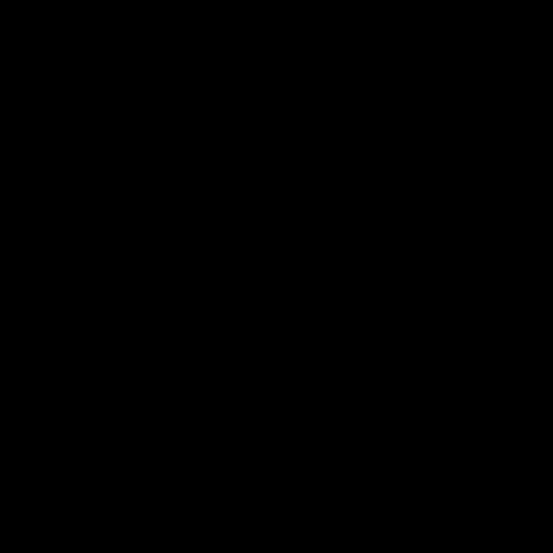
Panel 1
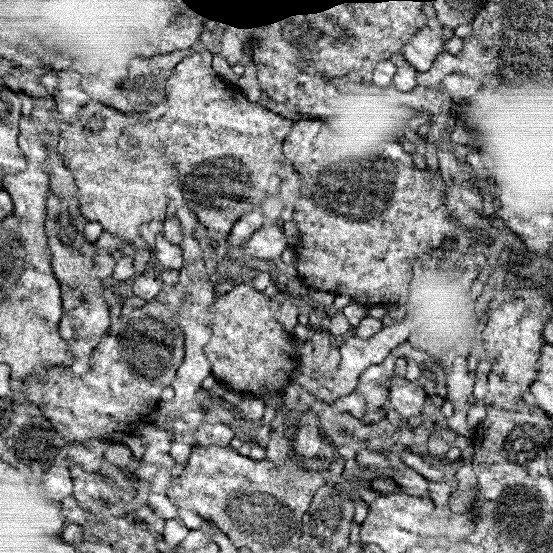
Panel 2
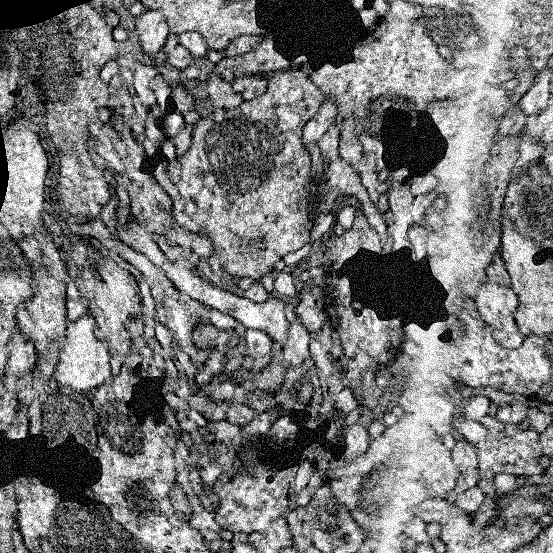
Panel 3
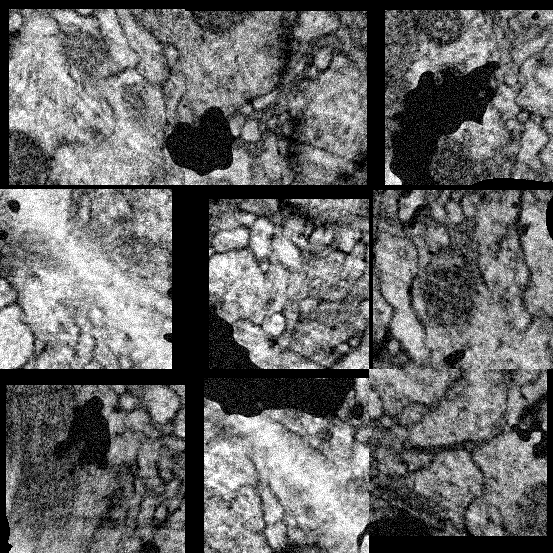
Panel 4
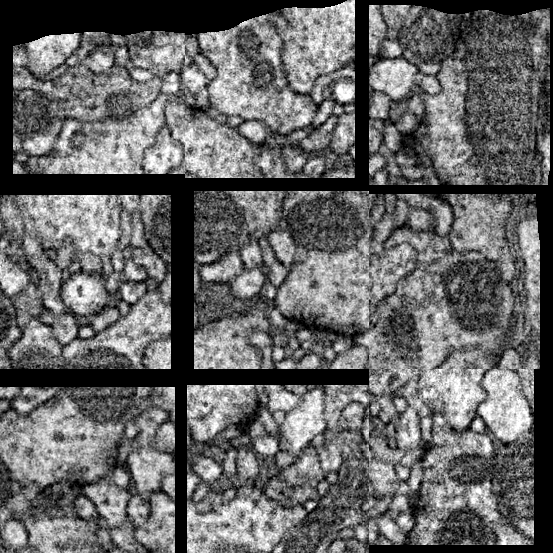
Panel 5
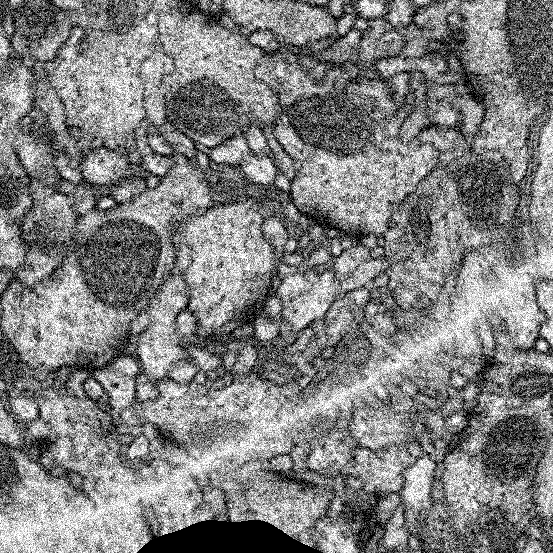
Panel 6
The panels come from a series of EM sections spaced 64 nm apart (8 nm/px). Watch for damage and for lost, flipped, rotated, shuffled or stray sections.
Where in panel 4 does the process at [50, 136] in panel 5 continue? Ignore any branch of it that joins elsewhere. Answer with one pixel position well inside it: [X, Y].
[152, 57]

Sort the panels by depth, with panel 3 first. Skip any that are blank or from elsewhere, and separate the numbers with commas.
3, 4, 2, 6, 5

